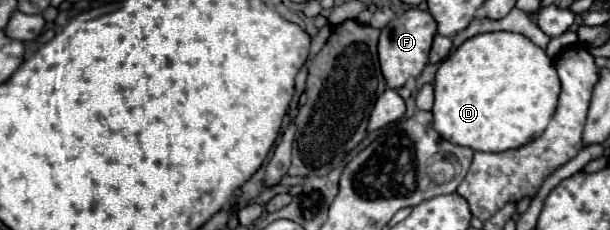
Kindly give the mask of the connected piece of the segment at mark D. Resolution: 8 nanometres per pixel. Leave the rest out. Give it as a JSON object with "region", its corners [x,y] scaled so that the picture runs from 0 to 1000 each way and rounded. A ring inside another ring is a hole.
{"region":[[[800,139],[764,174],[718,296],[711,348],[711,565],[734,617],[787,661],[852,643],[885,591],[915,452],[918,348],[908,261],[862,157]]]}

